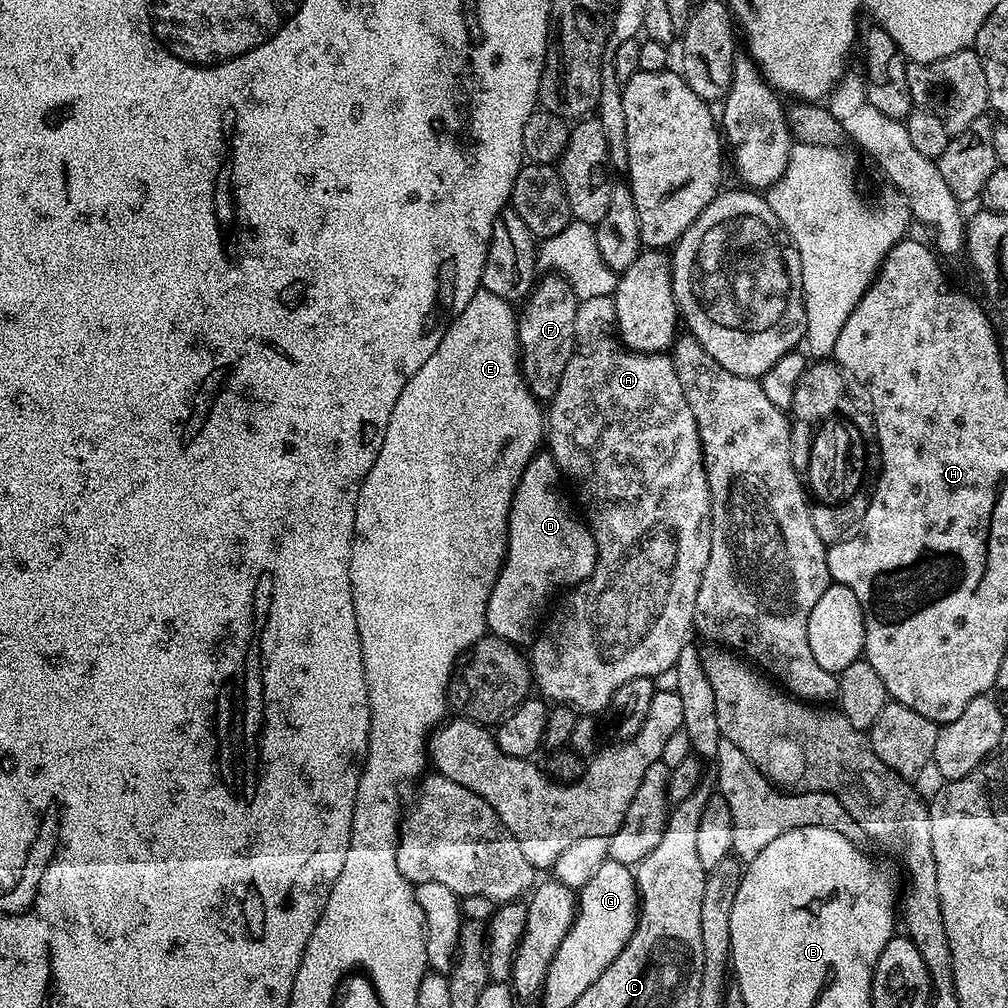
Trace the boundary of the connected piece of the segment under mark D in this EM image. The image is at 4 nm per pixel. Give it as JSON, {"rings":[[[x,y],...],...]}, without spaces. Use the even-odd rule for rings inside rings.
{"rings":[[[541,450],[530,458],[514,490],[514,498],[508,515],[508,549],[504,555],[504,564],[500,567],[500,573],[494,582],[494,590],[490,590],[490,602],[486,606],[486,622],[491,635],[501,636],[503,640],[508,640],[517,646],[527,645],[537,635],[538,625],[546,609],[553,603],[552,595],[559,588],[571,589],[581,584],[586,578],[590,578],[590,574],[594,574],[596,539],[592,536],[591,528],[578,515],[570,496],[570,501],[568,501],[563,487],[565,488],[562,483],[562,473],[554,462],[551,452]]]}

